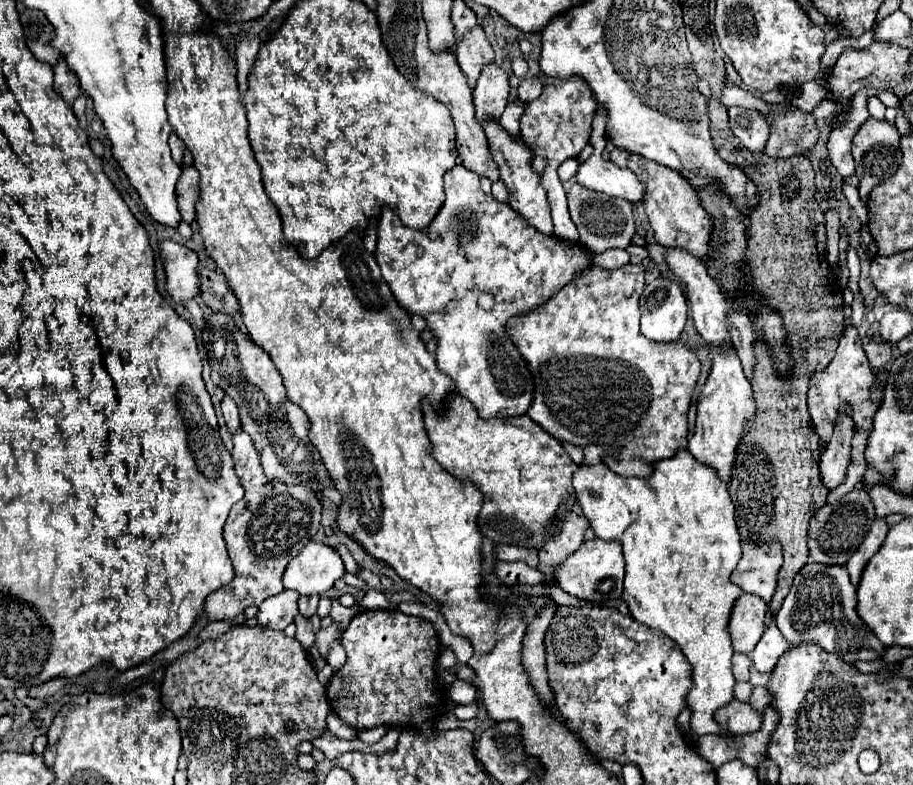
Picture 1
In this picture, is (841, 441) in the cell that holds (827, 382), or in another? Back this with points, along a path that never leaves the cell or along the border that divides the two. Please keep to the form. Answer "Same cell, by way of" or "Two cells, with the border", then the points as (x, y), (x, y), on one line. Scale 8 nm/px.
Two cells, with the border (821, 447), (824, 447), (831, 440), (836, 425), (836, 418), (840, 410), (848, 410), (848, 414), (853, 418), (856, 427)

